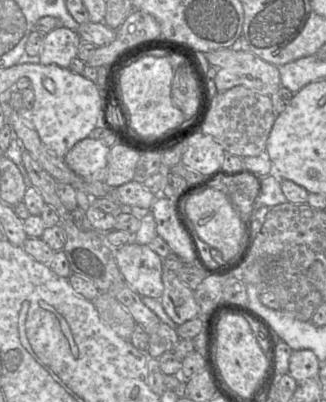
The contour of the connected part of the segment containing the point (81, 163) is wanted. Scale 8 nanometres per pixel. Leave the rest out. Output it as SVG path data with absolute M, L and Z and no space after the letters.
M86 137L71 148L63 160L84 180L105 182L109 150L102 142Z

